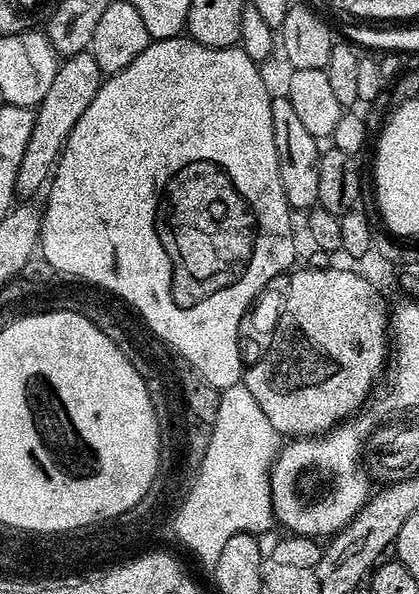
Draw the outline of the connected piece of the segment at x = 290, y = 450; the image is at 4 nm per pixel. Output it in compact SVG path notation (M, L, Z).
M357 414L325 435L296 437L281 446L271 472L272 505L275 522L284 526L285 532L315 541L319 535L334 536L368 502L369 472L366 467L364 472L360 458L365 458L374 422L364 414Z

